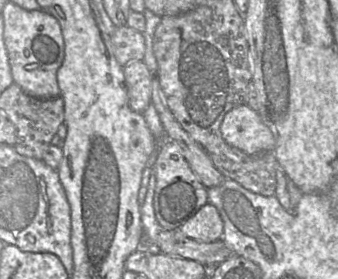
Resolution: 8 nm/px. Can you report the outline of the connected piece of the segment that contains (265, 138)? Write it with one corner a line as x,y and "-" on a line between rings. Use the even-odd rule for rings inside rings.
248,105
238,106
227,112
220,130
227,144
248,155
273,152
276,144
270,128

